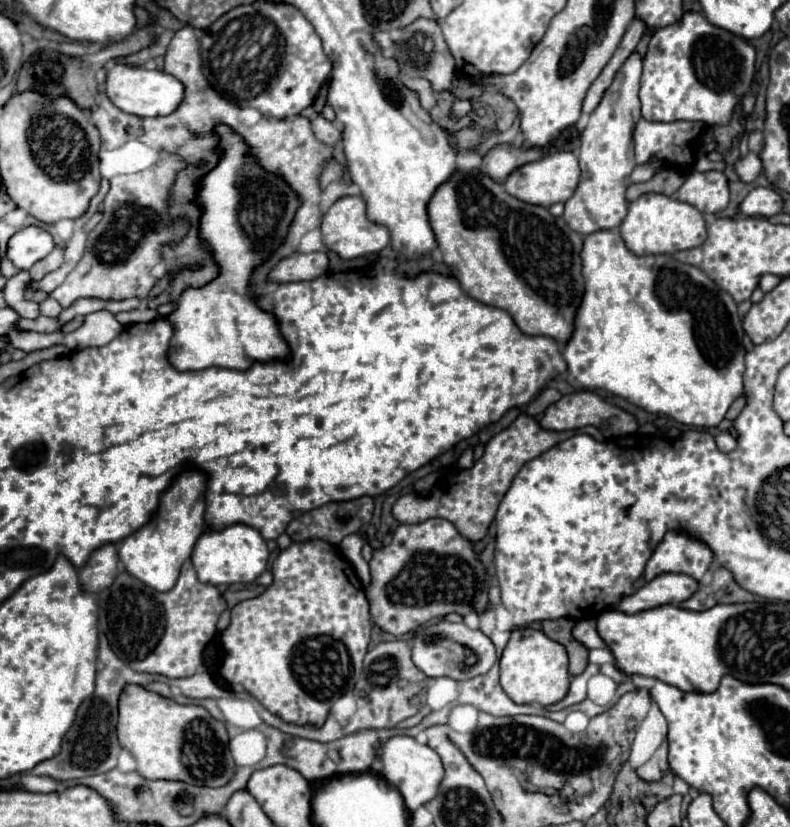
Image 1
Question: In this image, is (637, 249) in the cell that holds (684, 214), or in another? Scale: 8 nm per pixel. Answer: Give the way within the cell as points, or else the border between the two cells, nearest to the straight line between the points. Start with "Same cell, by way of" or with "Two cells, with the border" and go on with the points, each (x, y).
Same cell, by way of (639, 232)

